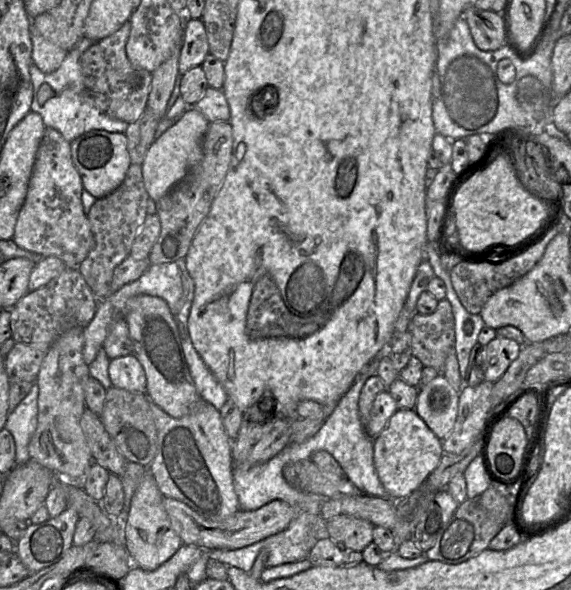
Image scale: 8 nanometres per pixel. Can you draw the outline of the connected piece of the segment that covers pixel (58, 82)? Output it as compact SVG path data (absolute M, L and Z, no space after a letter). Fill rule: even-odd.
M82 38L64 58L60 67L52 73L43 73L33 62L30 65L30 75L33 84L33 100L31 111L42 116L44 125L61 133L66 141L71 143L81 135L91 130L106 130L109 132L125 133L129 123L111 118L106 112L90 106L82 97L82 91L86 88L81 73L80 56L95 42L89 38ZM43 84L48 84L54 91L54 95L40 104L38 92Z

